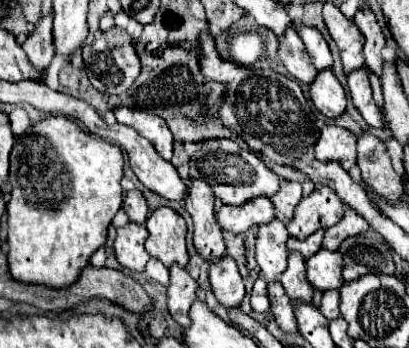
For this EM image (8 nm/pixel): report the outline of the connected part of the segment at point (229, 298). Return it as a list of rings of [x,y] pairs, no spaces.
[[[224,254],[218,262],[210,266],[210,284],[216,294],[216,298],[226,306],[240,306],[244,298],[244,282],[242,276],[238,274],[236,262]]]

